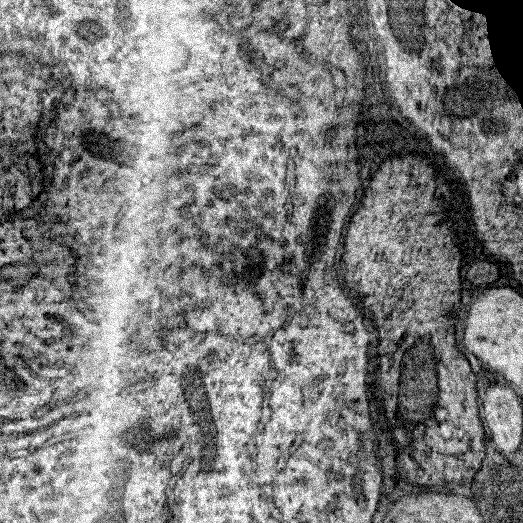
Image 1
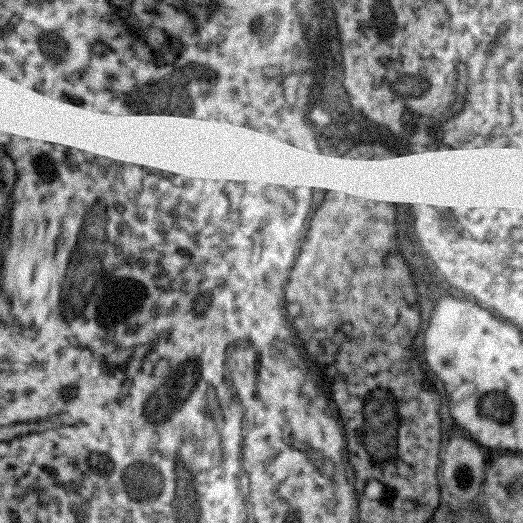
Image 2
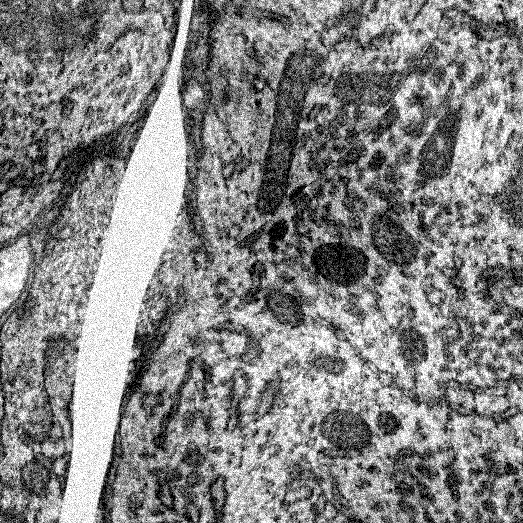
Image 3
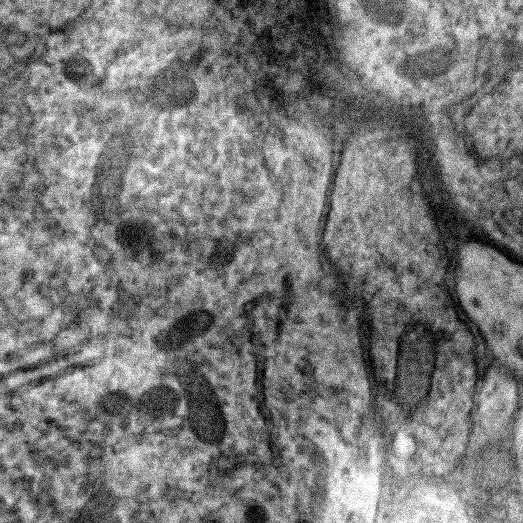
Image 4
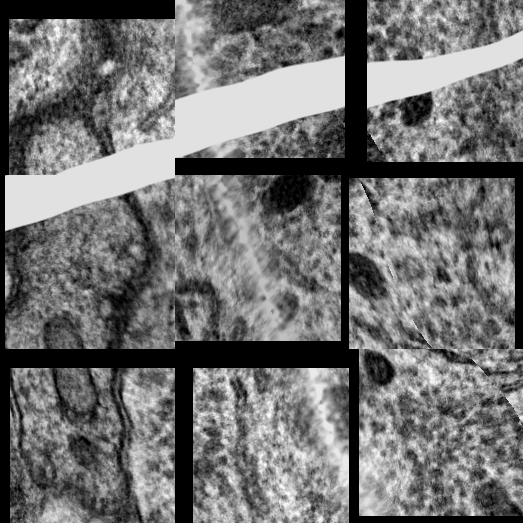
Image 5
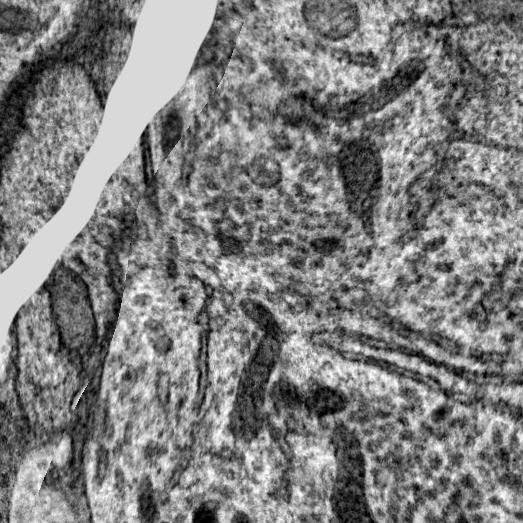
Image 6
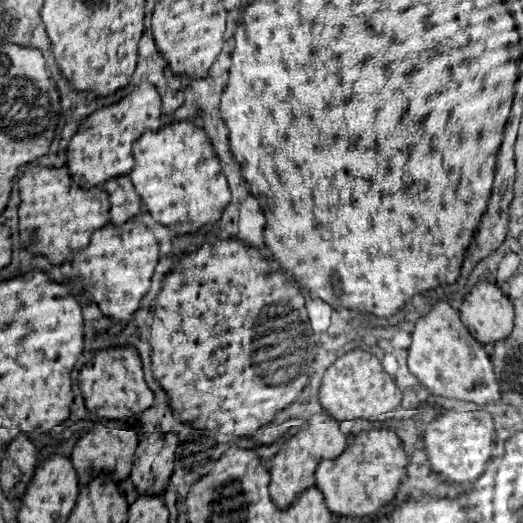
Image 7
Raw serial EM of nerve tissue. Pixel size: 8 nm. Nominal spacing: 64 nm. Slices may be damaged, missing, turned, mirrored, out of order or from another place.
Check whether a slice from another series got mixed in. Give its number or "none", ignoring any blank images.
7

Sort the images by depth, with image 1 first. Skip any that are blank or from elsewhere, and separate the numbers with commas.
1, 6, 4, 2, 5, 3

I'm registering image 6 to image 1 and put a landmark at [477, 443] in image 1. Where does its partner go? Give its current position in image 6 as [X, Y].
[22, 374]

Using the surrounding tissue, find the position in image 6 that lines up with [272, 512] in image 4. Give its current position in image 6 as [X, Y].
[188, 514]

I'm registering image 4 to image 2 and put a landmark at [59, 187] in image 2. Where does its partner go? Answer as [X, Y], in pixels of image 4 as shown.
[69, 161]

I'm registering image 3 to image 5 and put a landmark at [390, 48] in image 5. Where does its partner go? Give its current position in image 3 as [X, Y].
[421, 134]

